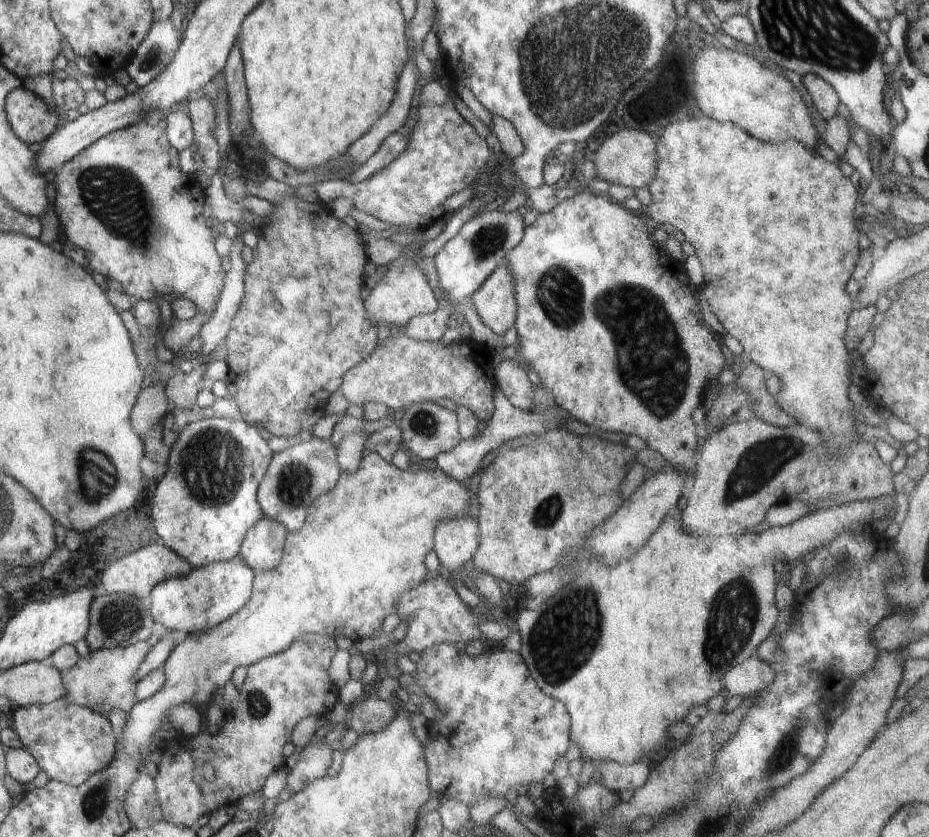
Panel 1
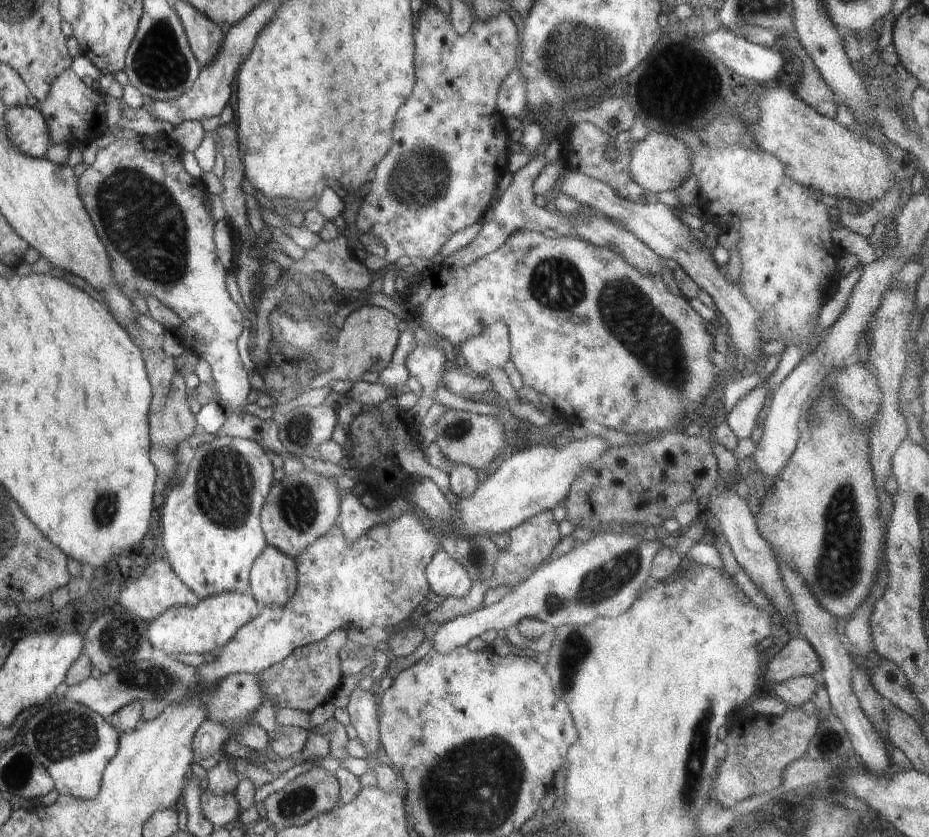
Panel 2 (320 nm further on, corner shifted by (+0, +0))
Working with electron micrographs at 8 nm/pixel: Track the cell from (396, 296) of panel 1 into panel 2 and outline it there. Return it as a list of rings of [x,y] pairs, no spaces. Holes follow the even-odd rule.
[[[364,305],[353,311],[345,320],[342,330],[337,334],[332,366],[310,381],[309,390],[331,385],[338,380],[351,380],[354,383],[362,380],[364,368],[362,368],[362,362],[360,362],[362,360],[360,350],[364,352],[364,358],[368,358],[368,360],[378,358],[386,366],[393,357],[401,333],[396,325],[398,319],[396,315],[387,309],[375,307],[374,305]]]

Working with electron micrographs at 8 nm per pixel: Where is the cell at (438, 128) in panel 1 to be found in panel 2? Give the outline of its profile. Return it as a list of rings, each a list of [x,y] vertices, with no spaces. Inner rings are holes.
[[[425,4],[414,14],[416,40],[416,84],[408,102],[398,110],[392,148],[372,171],[370,192],[357,213],[361,234],[377,235],[387,248],[388,262],[402,256],[411,260],[431,260],[458,231],[478,223],[496,200],[496,180],[508,171],[509,131],[505,118],[497,107],[497,94],[502,81],[514,70],[519,56],[520,27],[503,10],[498,16],[484,22],[475,18],[469,31],[457,33],[451,18],[436,5]]]

